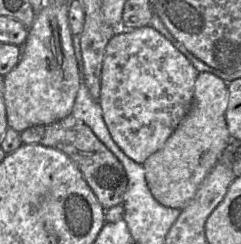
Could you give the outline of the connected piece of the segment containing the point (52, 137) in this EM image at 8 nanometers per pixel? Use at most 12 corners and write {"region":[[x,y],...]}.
{"region":[[73,115],[20,133],[66,154],[104,210],[122,205],[127,176]]}

